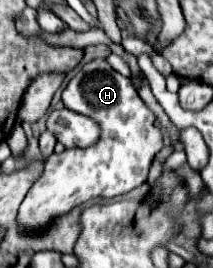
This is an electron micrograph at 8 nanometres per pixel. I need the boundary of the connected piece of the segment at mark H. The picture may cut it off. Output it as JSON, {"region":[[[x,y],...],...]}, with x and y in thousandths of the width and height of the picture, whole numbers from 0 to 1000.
{"region":[[[437,216],[380,246],[296,336],[296,388],[343,418],[446,440],[484,500],[427,552],[324,552],[221,590],[202,657],[146,694],[89,776],[89,851],[127,873],[202,858],[249,813],[427,739],[531,739],[662,694],[690,679],[718,582],[765,552],[765,500],[728,470],[718,418],[653,366],[615,291],[531,261],[493,216]]]}

